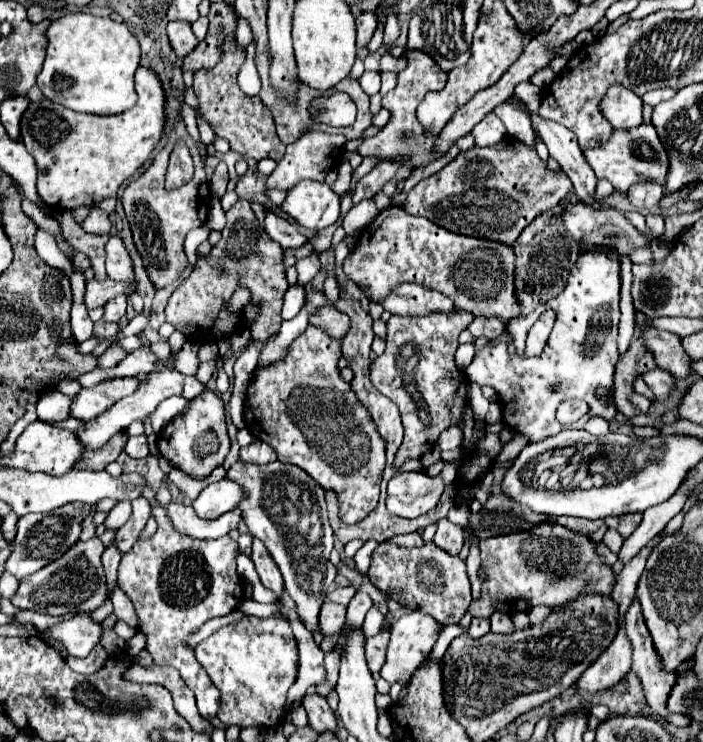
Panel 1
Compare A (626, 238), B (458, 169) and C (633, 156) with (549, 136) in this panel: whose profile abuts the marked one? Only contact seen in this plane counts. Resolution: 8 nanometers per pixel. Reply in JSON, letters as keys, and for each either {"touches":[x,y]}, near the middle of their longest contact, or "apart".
{"A":{"touches":[590,207]},"B":{"touches":[567,177]},"C":{"touches":[589,165]}}

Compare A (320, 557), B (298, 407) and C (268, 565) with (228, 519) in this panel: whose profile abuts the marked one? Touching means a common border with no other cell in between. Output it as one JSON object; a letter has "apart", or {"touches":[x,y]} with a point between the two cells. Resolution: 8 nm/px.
{"A":{"touches":[242,513]},"B":"apart","C":"apart"}

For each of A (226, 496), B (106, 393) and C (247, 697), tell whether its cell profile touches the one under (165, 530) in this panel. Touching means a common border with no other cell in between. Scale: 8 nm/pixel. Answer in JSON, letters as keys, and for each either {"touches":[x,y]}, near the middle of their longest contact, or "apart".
{"A":"apart","B":"apart","C":{"touches":[209,679]}}

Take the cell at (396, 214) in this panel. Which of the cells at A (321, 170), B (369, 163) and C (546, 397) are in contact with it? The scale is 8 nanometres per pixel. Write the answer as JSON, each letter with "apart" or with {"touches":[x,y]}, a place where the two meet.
{"A":"apart","B":"apart","C":{"touches":[512,317]}}

